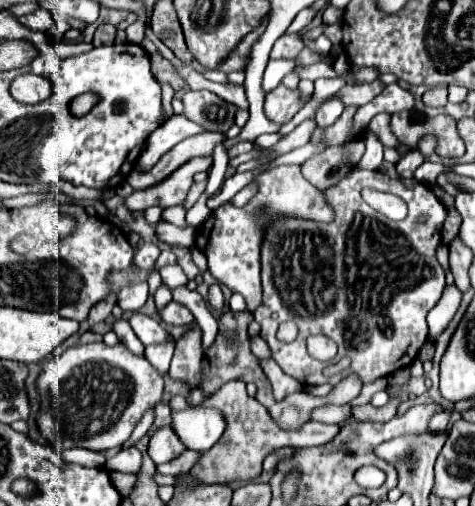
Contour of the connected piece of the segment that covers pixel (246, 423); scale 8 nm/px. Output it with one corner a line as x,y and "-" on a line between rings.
243,381
225,383
217,393
213,393
201,405
223,411
225,425
227,425
221,439
209,451
205,451
191,469
191,477
197,479
197,481
205,481
205,483
251,481
251,479
261,475
261,463
273,449
287,447
287,445
297,447
297,449
313,447
313,445
325,445
341,429
339,425
327,425
327,423
319,423
319,421
309,421
299,431
283,431
269,417
267,409
261,403
257,403
253,397
247,395

